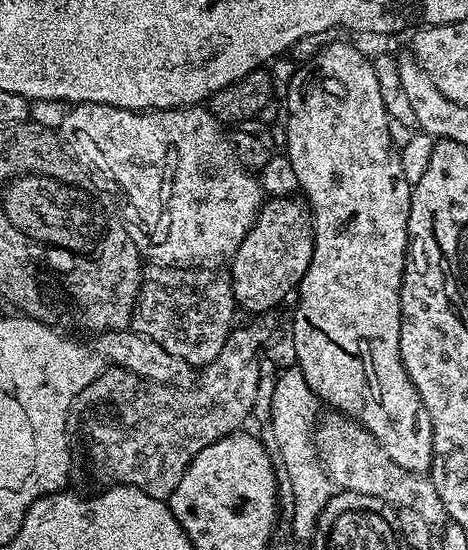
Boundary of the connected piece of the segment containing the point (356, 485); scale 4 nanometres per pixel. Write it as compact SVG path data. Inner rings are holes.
M333 410L327 414L321 414L314 427L316 458L339 490L366 493L399 510L411 509L431 525L445 522L442 497L438 497L438 489L434 489L427 474L402 469L402 465L392 460L390 453L378 445L376 438L357 419Z

